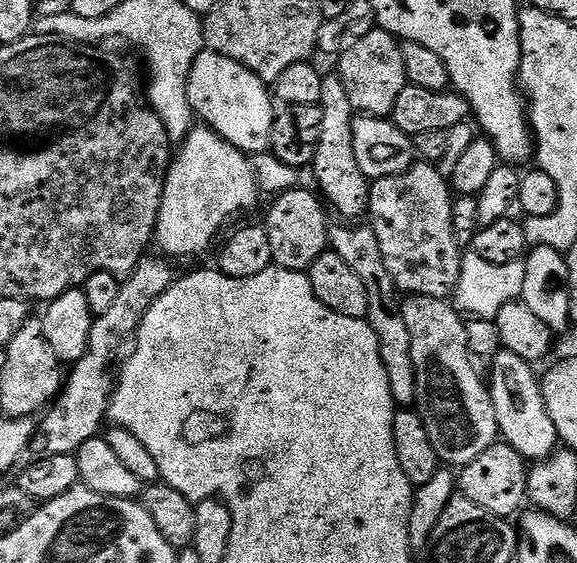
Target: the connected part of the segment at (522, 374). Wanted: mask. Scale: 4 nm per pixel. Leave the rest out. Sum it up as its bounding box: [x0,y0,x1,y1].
[488,349,560,463]

